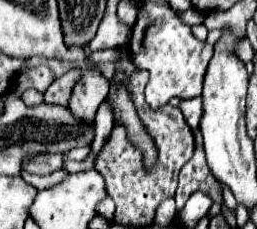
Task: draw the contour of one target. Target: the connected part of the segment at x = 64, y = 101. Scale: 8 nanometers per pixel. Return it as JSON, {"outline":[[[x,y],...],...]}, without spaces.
{"outline":[[[67,72],[65,76],[57,78],[49,90],[45,92],[45,104],[57,104],[57,106],[69,106],[69,98],[71,98],[71,90],[75,86],[75,82],[79,82],[81,72]]]}

